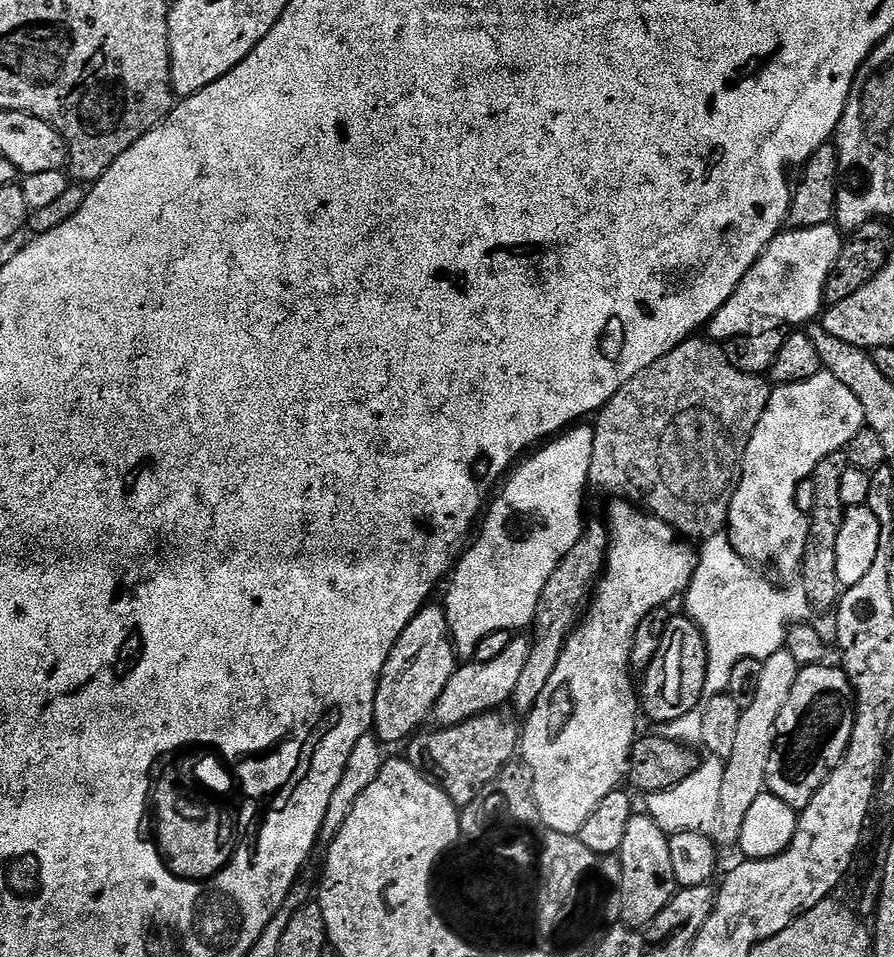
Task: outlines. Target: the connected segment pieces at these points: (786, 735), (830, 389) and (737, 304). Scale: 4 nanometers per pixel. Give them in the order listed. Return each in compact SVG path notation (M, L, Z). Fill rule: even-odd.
M832 662L801 667L798 678L794 682L794 690L790 690L790 698L786 701L786 706L782 706L782 714L778 714L774 750L766 766L767 791L782 798L786 806L803 810L812 801L814 794L818 794L818 790L830 778L832 771L842 762L852 741L855 721L856 698L843 667L836 665L835 668Z
M821 370L814 378L810 378L806 382L798 382L797 384L782 384L772 388L772 397L766 406L766 410L762 414L762 418L758 418L758 426L754 426L754 434L750 434L750 442L746 446L746 454L744 455L744 469L742 470L742 478L738 490L734 494L734 498L730 502L730 510L728 511L728 523L726 525L726 535L729 542L732 543L734 549L742 559L747 560L753 566L765 564L768 568L773 568L780 576L795 577L800 570L800 564L804 560L804 551L806 550L806 538L808 537L808 516L802 510L798 510L796 505L796 495L798 494L798 486L802 481L809 479L812 472L818 466L818 462L822 462L822 458L826 458L835 452L845 451L848 443L854 438L854 434L858 434L866 427L864 422L864 411L862 410L862 402L858 402L858 398L854 394L854 390L850 390L847 386L842 386L842 382L838 382L838 378L834 378L834 374Z
M835 223L781 231L758 262L750 266L746 278L742 278L738 290L734 290L722 310L708 321L707 335L713 341L723 342L735 336L753 336L766 330L804 326L815 321L825 307L826 278L830 278L830 270L834 270L834 262L838 262L838 254L846 243L845 237L840 235L841 229Z

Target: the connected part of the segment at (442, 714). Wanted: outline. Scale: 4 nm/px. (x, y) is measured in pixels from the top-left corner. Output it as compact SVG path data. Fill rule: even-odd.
M517 635L509 645L502 650L498 658L490 662L464 662L457 667L455 674L446 682L446 690L438 698L430 717L433 725L449 728L458 726L484 712L503 709L511 701L514 686L518 686L518 677L526 666L526 658L530 658L532 641L527 635ZM520 636L520 637L518 637Z

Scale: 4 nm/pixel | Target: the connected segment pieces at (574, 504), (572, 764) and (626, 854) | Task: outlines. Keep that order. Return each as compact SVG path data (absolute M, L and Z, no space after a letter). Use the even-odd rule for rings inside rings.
M584 426L569 427L555 438L549 439L543 446L537 447L523 462L515 465L514 471L499 489L500 497L487 505L486 515L483 517L484 525L483 520L479 525L480 537L476 541L473 539L472 549L459 557L447 581L448 593L444 600L442 599L457 657L472 658L478 644L495 631L511 633L514 628L524 630L527 624L529 627L536 619L538 598L542 598L542 589L546 582L550 582L550 574L554 574L558 562L562 562L562 558L570 554L577 538L583 532L586 522L584 488L589 487L590 462L594 458L594 427L580 427Z
M616 498L609 504L612 505L608 508L606 519L608 558L603 573L595 581L590 603L582 619L572 629L572 635L562 650L562 658L558 658L558 666L554 674L550 674L550 682L546 682L546 690L542 690L538 702L527 713L525 720L528 721L523 721L518 749L519 755L524 755L522 764L532 782L532 797L538 806L539 823L545 824L549 833L567 836L579 836L586 818L598 810L598 802L602 802L606 794L617 791L623 785L620 783L625 783L632 761L632 748L638 739L638 688L634 680L632 684L633 677L630 675L634 634L646 614L655 608L671 605L671 600L687 589L698 559L697 549L691 543L672 540L673 533L668 526L655 516L645 514L635 503Z
M633 814L630 826L618 853L620 861L620 888L622 904L619 911L628 926L647 926L654 917L662 914L675 898L678 885L674 878L674 865L670 859L669 833L662 831L647 814Z

